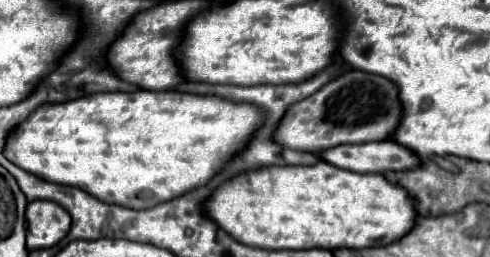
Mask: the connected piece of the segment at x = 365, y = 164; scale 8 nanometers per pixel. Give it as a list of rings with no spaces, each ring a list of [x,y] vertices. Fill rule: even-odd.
[[[383,140],[383,144],[343,144],[339,148],[327,148],[327,152],[319,152],[319,156],[323,156],[327,164],[359,174],[409,170],[419,164],[419,158],[411,150],[389,140]]]

